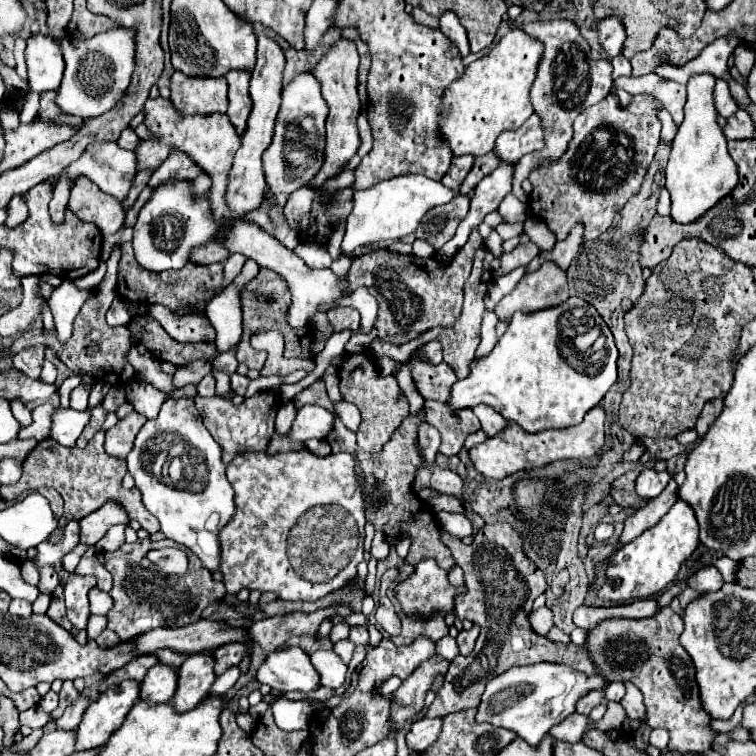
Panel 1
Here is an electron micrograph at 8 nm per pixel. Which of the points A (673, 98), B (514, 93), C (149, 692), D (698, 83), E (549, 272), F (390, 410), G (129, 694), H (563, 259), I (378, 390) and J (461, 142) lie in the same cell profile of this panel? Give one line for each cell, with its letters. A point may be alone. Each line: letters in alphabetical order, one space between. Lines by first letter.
A
B J
C
D
E
F I
G
H

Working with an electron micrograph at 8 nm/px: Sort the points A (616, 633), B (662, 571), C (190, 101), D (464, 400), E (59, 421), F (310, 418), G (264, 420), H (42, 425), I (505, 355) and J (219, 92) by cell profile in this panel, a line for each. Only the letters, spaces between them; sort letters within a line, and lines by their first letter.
A
B
C J
D I
E
F
G
H

